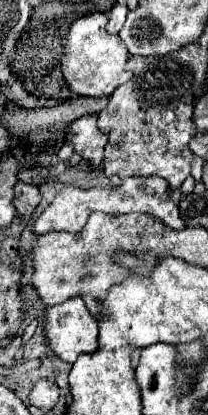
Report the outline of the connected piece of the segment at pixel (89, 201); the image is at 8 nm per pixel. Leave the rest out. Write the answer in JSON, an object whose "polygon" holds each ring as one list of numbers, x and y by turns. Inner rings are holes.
{"polygon":[[129,177,129,179,125,179,125,183,121,187,113,187,113,189,103,189,103,187,79,189,79,187,65,185,57,193,55,201,35,221,33,233,37,233,37,235,51,233,51,231,79,233,85,227,85,223,93,211,103,211,107,215,127,215,127,213,139,211,139,213,155,215,157,219,161,219,171,229,183,229,185,227,183,219,179,217,177,205,169,197,169,189,167,189,165,179,161,179,161,177]]}

